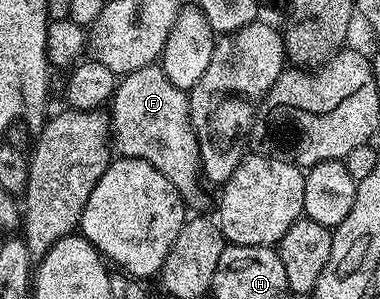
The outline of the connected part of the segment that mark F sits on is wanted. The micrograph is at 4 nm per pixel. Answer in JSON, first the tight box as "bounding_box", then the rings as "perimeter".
{"bounding_box":[110,64,202,206],"perimeter":[[[151,64],[142,70],[134,70],[129,76],[119,77],[116,93],[110,101],[110,140],[120,156],[150,162],[154,170],[159,170],[168,181],[174,182],[185,205],[192,206],[199,202],[200,192],[196,189],[196,183],[201,183],[202,169],[200,149],[196,147],[196,133],[192,130],[192,119],[188,113],[188,92],[174,86],[174,82],[166,78],[163,68]]]}

